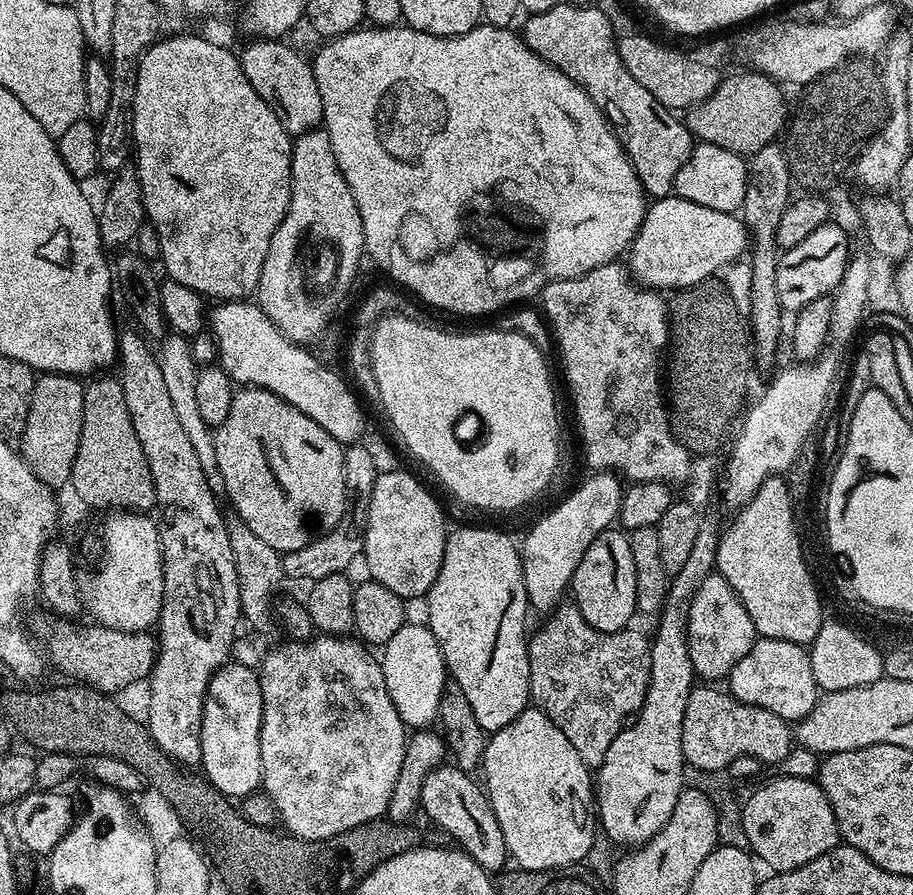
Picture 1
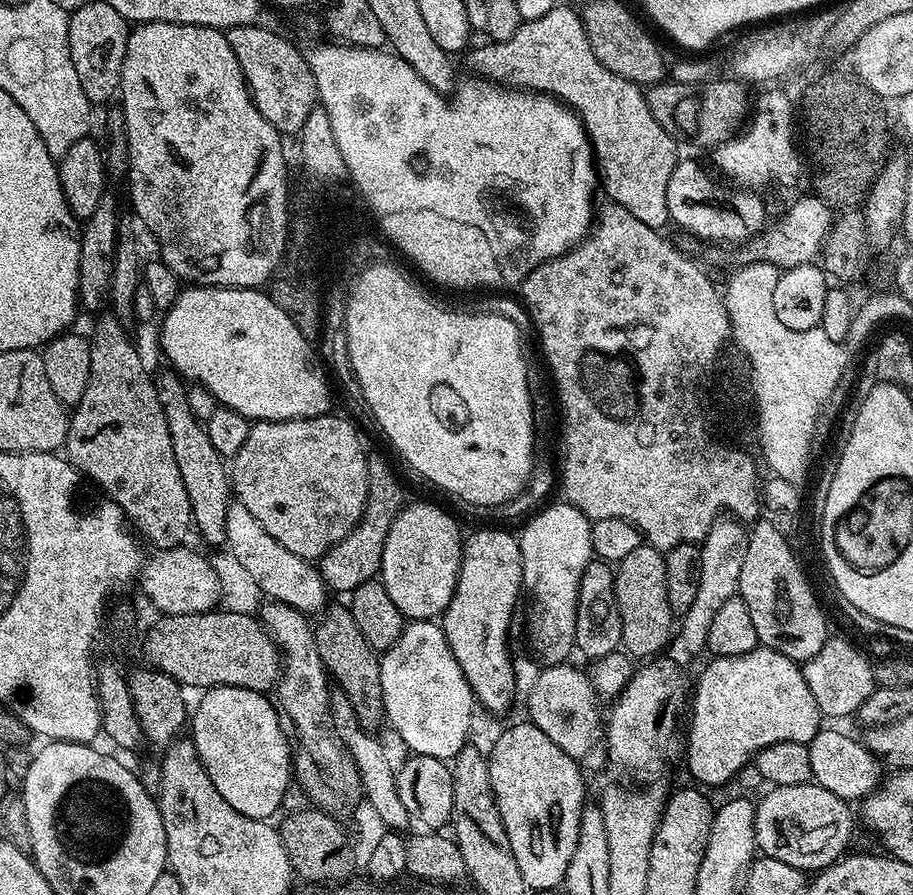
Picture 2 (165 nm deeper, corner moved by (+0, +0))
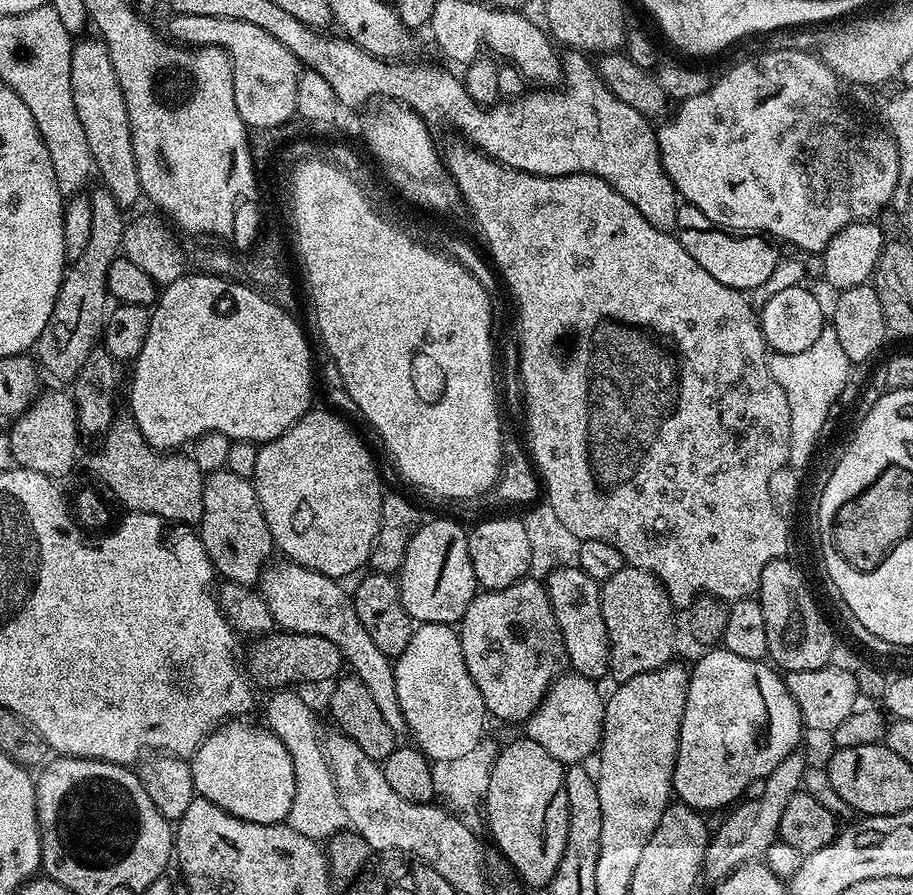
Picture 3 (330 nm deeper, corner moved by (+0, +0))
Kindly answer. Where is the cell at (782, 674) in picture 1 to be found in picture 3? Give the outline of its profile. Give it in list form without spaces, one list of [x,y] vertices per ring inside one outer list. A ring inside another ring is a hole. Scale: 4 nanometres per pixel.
[[[722,646],[705,652],[708,653],[690,668],[686,710],[682,714],[680,745],[676,755],[676,769],[672,775],[675,799],[701,814],[735,805],[755,780],[763,781],[774,770],[774,766],[782,762],[782,758],[801,747],[802,733],[798,706],[784,685],[784,676],[771,663],[738,658],[738,654],[730,654],[730,650]]]

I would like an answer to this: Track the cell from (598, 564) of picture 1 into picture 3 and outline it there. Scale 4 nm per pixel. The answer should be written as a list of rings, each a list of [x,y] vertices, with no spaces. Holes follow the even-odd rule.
[[[556,566],[546,579],[548,597],[558,618],[558,630],[562,630],[564,654],[571,671],[585,678],[599,681],[599,676],[609,675],[608,659],[611,658],[608,645],[606,622],[602,622],[600,584],[590,574],[577,567]]]

